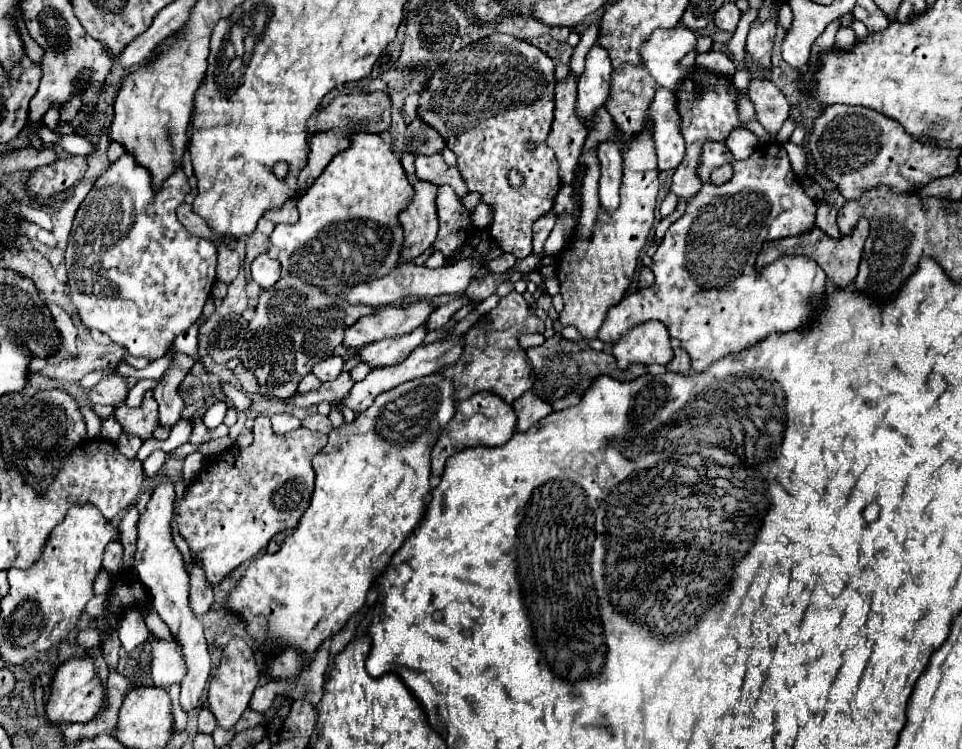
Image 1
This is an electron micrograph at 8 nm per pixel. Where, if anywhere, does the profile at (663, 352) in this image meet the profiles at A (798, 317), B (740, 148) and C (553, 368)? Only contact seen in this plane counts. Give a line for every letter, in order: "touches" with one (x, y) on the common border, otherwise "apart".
A: touches (645, 322)
B: apart
C: touches (627, 366)

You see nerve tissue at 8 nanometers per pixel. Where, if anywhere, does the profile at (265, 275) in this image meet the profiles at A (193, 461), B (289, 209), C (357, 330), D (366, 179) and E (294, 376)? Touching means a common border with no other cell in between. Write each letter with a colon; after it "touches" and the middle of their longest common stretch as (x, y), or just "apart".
A: apart
B: apart
C: apart
D: touches (279, 263)
E: touches (274, 283)

